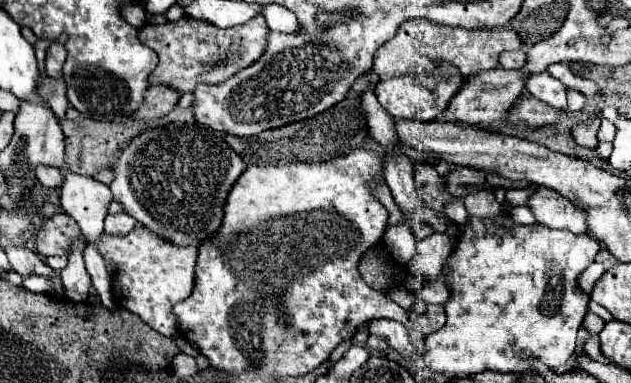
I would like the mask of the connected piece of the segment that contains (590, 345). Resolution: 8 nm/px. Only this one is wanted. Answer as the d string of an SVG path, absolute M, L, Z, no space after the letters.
M590 335L590 341L584 345L584 353L594 359L594 361L600 361L600 363L606 363L610 365L612 361L608 361L602 353L600 353L600 343L598 343L598 335Z

